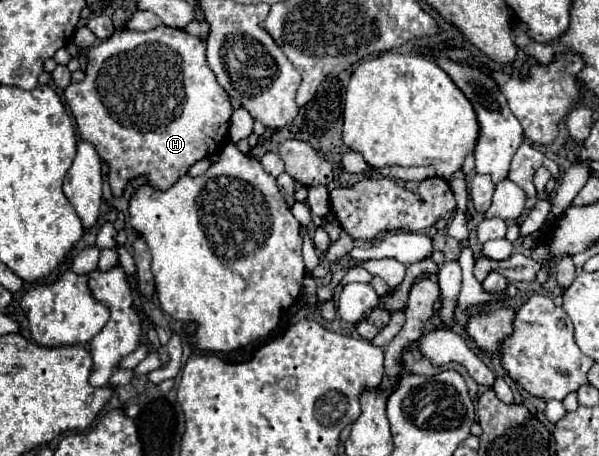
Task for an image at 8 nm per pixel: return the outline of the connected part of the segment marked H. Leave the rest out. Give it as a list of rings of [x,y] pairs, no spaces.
[[[157,26],[155,30],[149,30],[149,32],[137,32],[137,30],[121,30],[121,32],[115,32],[111,38],[91,46],[87,50],[87,68],[85,68],[85,80],[77,82],[77,84],[71,84],[65,88],[65,100],[71,108],[71,114],[75,116],[75,122],[77,122],[77,128],[79,128],[79,136],[81,140],[85,142],[91,142],[101,160],[107,164],[107,178],[109,178],[109,186],[111,186],[111,192],[115,198],[123,196],[127,184],[137,178],[137,176],[145,176],[147,178],[147,184],[151,188],[157,188],[157,190],[167,190],[171,188],[181,176],[185,176],[189,172],[189,168],[203,160],[203,158],[209,158],[213,154],[219,152],[219,148],[225,148],[229,144],[229,122],[231,122],[231,114],[233,114],[233,106],[231,106],[231,100],[227,96],[227,92],[217,84],[215,80],[215,74],[209,70],[207,62],[205,62],[205,42],[197,36],[191,36],[189,32],[185,30],[179,30],[179,28],[169,28],[169,26]]]

